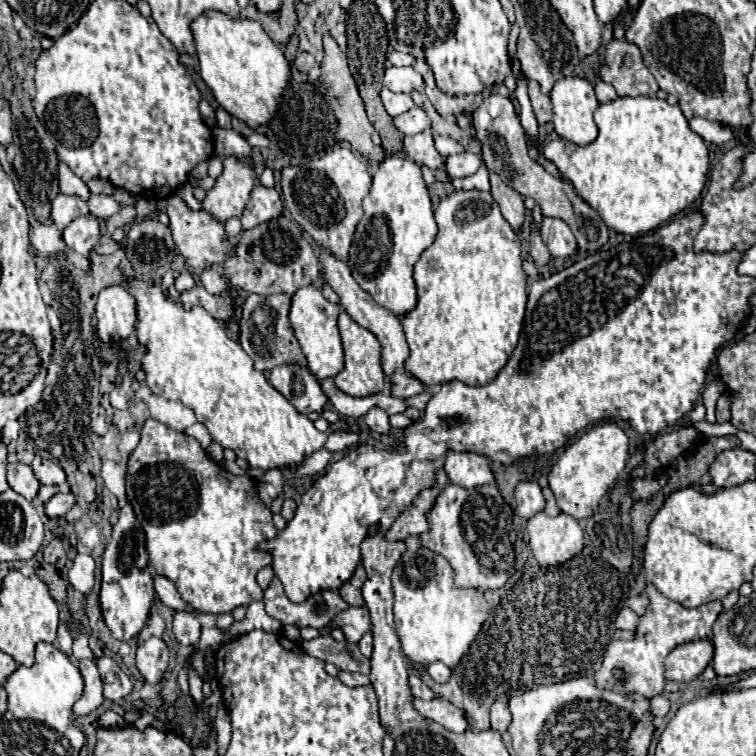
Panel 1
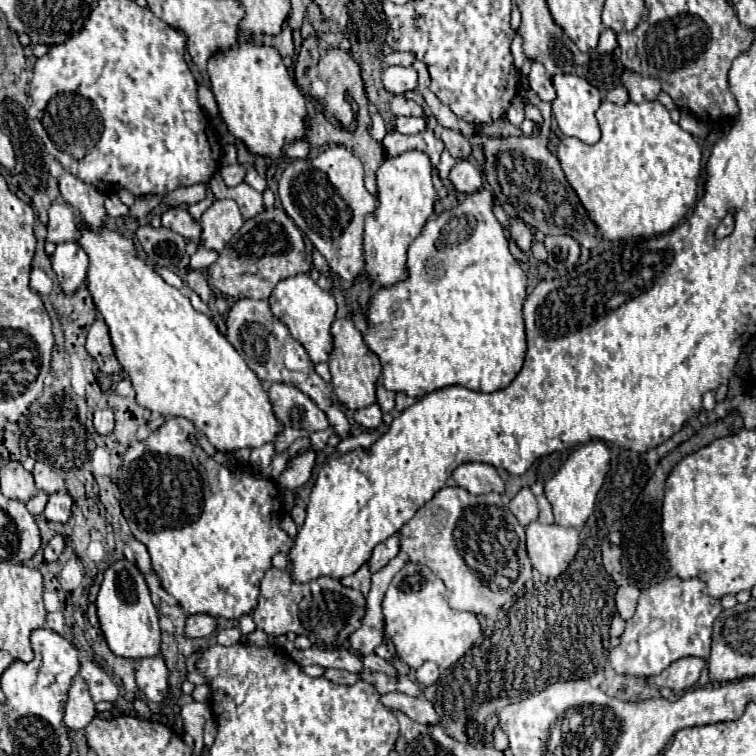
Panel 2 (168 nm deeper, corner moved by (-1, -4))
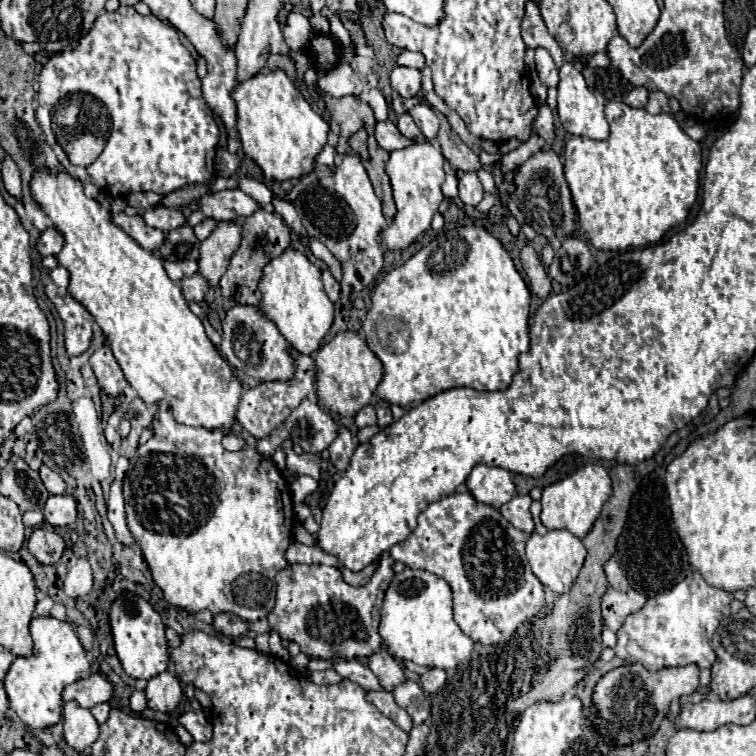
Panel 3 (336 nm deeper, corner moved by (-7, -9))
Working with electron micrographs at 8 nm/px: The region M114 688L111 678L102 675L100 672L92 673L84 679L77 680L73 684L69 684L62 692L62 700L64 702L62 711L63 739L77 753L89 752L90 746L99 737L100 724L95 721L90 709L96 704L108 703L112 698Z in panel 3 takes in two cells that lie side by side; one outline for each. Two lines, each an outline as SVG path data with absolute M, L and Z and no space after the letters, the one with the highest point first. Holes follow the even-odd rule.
M96 672L67 685L62 692L62 700L64 703L75 701L80 707L91 709L96 704L108 703L113 692L111 678Z
M75 701L64 703L61 723L63 725L63 739L77 753L89 752L90 746L99 737L100 724L95 721L95 717L92 716L90 709L80 707Z

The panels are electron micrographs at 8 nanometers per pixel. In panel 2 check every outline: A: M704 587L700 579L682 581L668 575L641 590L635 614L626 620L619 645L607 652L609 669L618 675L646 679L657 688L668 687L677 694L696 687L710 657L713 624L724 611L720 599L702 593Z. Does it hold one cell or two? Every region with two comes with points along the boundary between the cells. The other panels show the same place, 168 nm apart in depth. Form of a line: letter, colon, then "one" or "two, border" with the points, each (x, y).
A: two, border (706, 660), (697, 653), (695, 655), (682, 656), (671, 662), (650, 681)

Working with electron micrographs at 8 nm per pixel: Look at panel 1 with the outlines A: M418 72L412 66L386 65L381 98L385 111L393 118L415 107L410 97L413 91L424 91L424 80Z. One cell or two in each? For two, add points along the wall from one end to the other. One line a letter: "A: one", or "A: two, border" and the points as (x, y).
A: two, border (383, 87), (385, 86), (394, 92), (406, 92), (409, 94)

